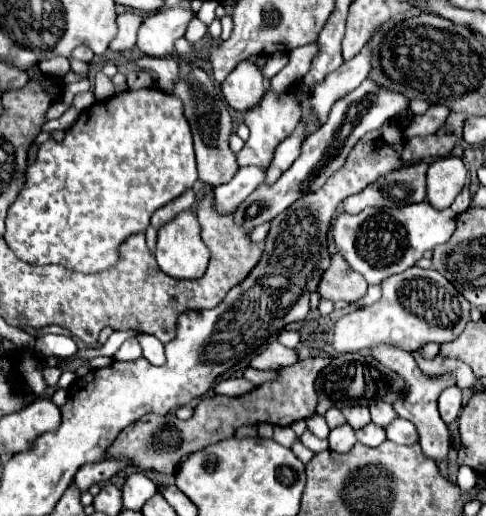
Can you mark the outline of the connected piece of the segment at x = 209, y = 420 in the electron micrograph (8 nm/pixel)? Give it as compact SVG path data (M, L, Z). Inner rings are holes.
M310 357L304 361L298 361L290 367L280 369L278 381L264 383L242 397L204 397L194 415L188 421L180 421L174 413L168 415L154 415L148 413L144 419L132 423L132 427L126 427L112 447L108 447L104 459L128 459L130 465L140 469L152 469L162 475L172 475L172 471L178 471L180 463L192 455L194 451L202 451L204 447L218 443L222 439L228 439L234 435L234 431L242 425L256 425L256 423L272 423L272 425L292 425L298 419L308 419L316 411L316 389L314 379L328 365L328 357Z

